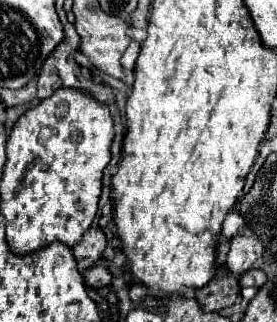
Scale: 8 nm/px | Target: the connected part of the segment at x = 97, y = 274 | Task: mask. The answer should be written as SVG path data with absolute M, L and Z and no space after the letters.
M93 266L85 272L85 282L93 288L101 288L101 286L109 286L113 280L111 272L105 266Z

